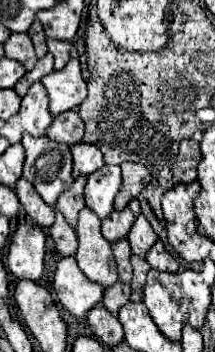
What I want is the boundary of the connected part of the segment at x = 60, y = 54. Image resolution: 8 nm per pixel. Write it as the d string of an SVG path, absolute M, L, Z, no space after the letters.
M49 38L47 46L49 46L49 52L55 56L55 70L61 70L71 58L77 58L77 48L67 40Z

